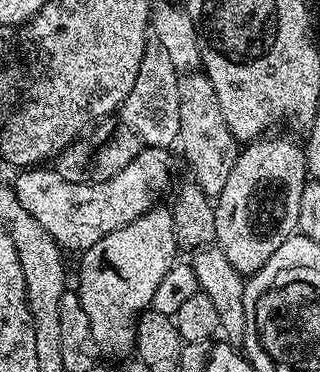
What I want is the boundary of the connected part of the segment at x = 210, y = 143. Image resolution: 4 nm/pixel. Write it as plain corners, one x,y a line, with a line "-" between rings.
195,70
180,76
180,139
178,148
184,151
184,160
192,171
191,179
209,198
222,194
230,170
240,157
242,148
230,134
226,118
222,118
222,106
214,94
214,86
203,71

